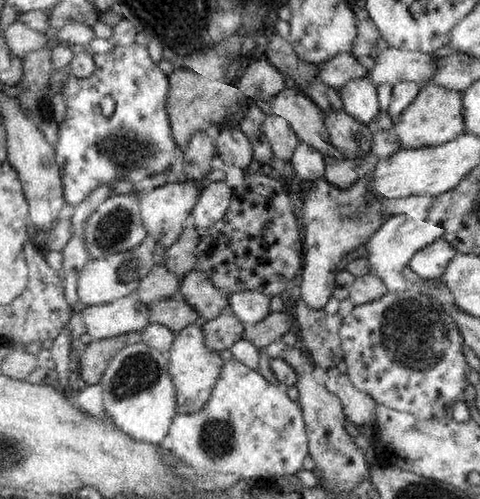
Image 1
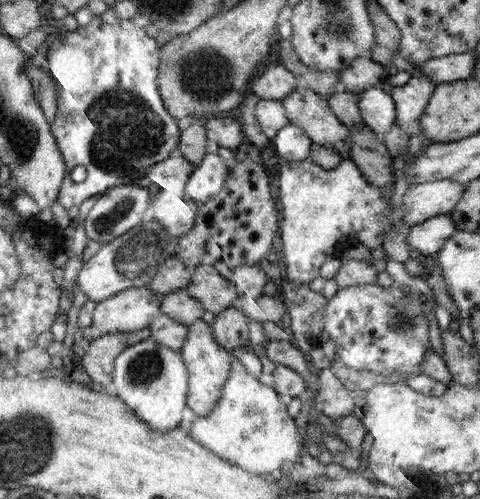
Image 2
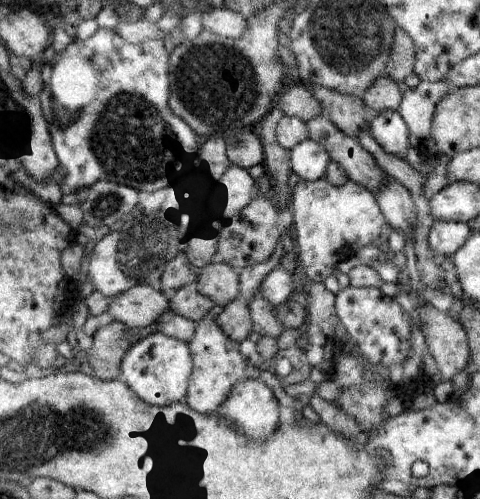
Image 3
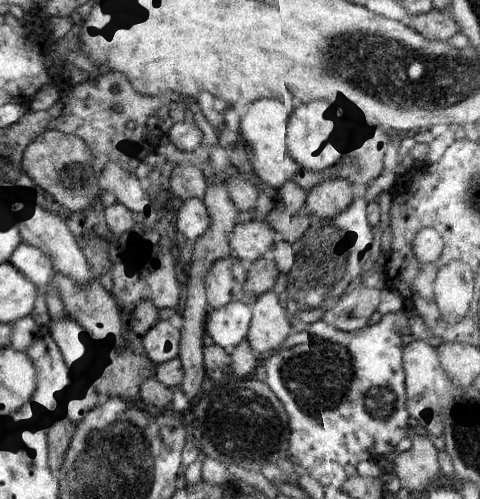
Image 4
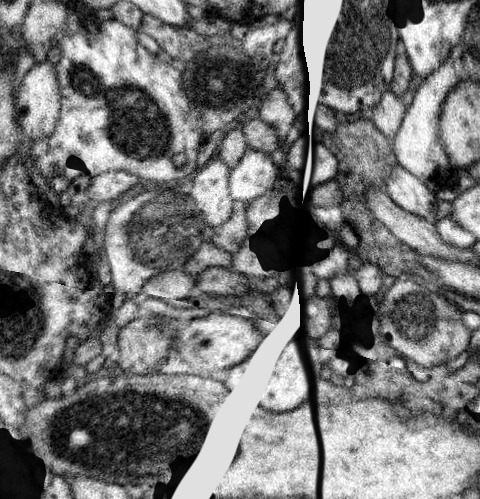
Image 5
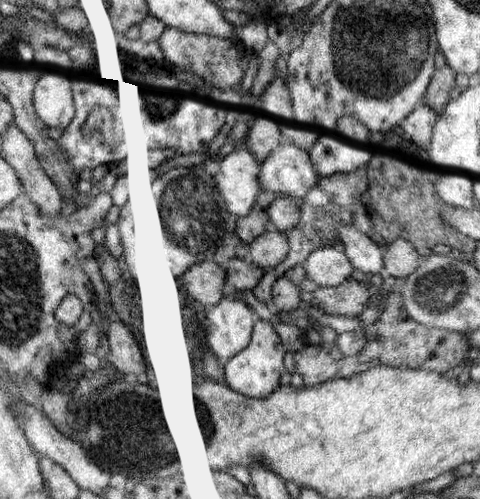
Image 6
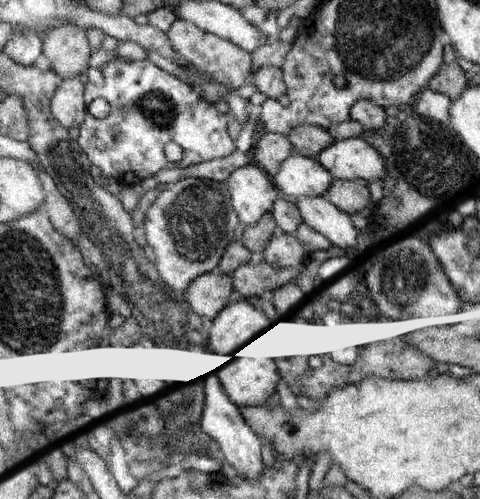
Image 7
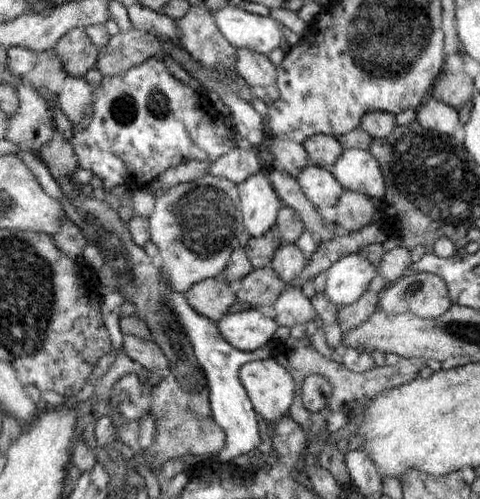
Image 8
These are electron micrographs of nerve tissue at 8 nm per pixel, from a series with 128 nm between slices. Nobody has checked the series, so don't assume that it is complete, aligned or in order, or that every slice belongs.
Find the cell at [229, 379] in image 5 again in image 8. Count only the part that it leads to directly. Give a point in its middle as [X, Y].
[271, 388]

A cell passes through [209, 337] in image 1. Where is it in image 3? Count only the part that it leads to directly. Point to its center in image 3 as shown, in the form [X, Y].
[235, 320]

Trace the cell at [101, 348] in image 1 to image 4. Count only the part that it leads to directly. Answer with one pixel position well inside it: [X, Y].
[364, 158]

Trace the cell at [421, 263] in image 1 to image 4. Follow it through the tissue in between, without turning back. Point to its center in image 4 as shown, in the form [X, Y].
[31, 260]

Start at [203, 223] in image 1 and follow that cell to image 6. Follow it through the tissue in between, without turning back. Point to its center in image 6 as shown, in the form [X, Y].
[287, 170]

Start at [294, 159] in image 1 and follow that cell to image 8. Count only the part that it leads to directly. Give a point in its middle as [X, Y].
[360, 172]

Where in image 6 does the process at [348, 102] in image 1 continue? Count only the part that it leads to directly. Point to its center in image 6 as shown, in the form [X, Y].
[456, 188]

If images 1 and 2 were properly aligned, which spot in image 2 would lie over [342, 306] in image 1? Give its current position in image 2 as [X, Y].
[324, 295]

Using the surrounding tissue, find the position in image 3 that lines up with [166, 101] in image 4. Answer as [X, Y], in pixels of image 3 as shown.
[327, 397]

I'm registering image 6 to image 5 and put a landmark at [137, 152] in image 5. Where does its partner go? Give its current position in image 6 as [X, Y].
[154, 132]

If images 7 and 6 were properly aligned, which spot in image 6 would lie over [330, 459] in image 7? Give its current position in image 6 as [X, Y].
[337, 461]

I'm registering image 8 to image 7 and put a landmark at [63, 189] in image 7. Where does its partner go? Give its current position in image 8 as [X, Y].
[58, 198]

